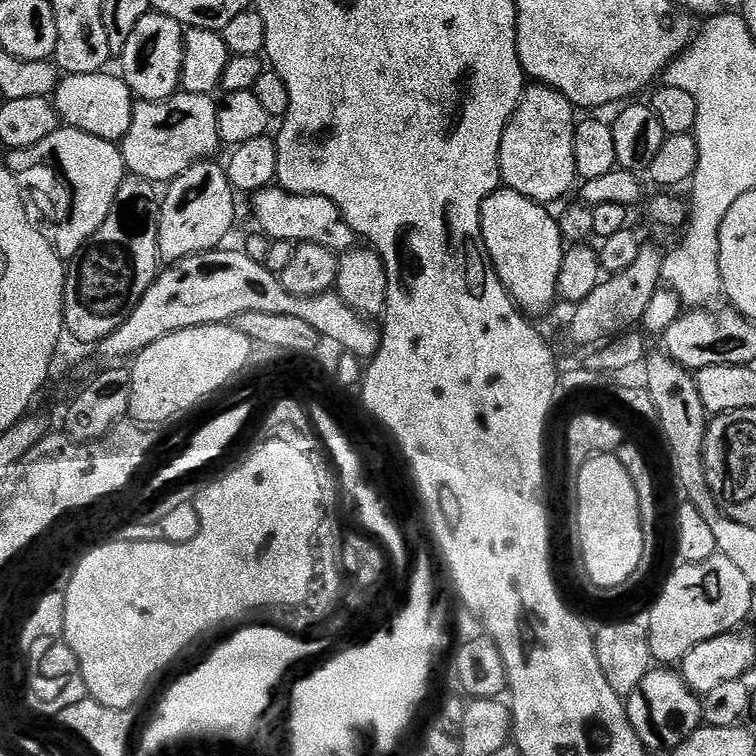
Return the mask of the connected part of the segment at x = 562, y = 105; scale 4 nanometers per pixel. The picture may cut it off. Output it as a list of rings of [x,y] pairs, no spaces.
[[[537,83],[525,87],[524,97],[502,134],[500,147],[500,179],[513,192],[545,206],[565,199],[563,196],[578,180],[574,162],[574,134],[578,120],[572,115],[572,103],[553,88]]]

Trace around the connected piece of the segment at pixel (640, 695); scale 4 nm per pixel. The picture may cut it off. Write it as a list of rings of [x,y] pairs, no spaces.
[[[656,666],[627,696],[628,721],[634,726],[634,734],[638,734],[642,746],[647,748],[649,753],[670,754],[704,724],[700,702],[701,697],[685,688],[679,671],[668,666]]]

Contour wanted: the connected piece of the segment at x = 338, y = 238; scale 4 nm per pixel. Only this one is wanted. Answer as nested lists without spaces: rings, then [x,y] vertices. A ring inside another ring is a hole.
[[[269,186],[251,197],[252,212],[260,223],[259,231],[269,240],[291,240],[293,245],[317,244],[334,253],[348,251],[357,243],[356,231],[342,218],[338,206],[330,198],[287,192],[279,186]]]

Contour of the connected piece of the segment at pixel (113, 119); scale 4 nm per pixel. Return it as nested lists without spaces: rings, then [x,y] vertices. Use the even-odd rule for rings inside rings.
[[[105,70],[90,74],[65,75],[56,85],[54,103],[56,113],[67,127],[94,134],[94,138],[120,142],[132,125],[134,97],[123,75],[111,76],[110,73],[111,71]]]

